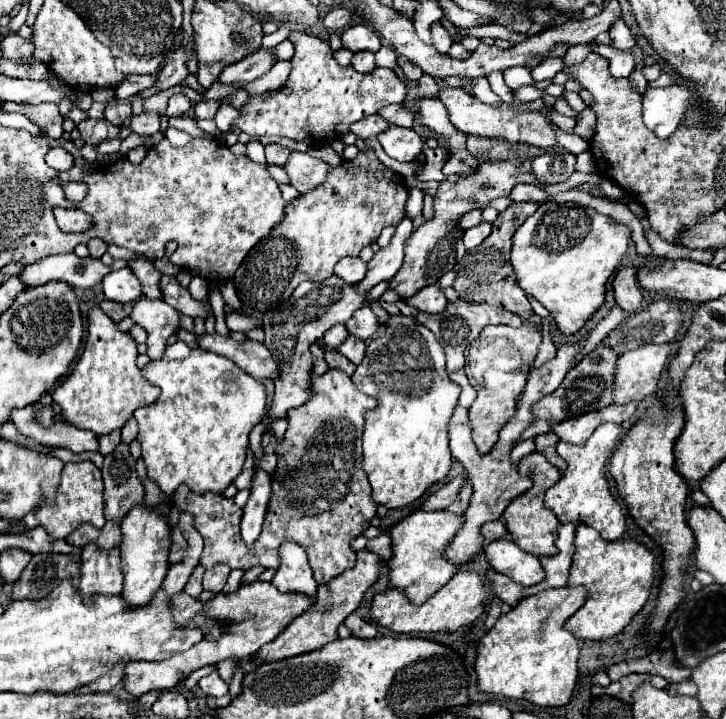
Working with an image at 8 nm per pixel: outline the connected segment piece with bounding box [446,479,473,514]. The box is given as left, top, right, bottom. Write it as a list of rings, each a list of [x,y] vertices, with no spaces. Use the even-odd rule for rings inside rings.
[[[466,479],[466,484],[461,489],[456,500],[446,508],[446,512],[454,512],[454,514],[464,514],[469,506],[470,499],[472,496],[472,487],[470,480]]]

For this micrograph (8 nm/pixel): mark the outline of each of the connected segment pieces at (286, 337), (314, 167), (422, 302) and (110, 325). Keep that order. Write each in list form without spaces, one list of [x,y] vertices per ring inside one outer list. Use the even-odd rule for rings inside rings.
[[[330,276],[324,282],[302,282],[292,298],[282,302],[276,310],[268,310],[264,314],[264,346],[274,354],[274,360],[280,366],[280,378],[274,382],[276,392],[272,400],[272,412],[270,418],[264,420],[266,426],[270,426],[276,418],[286,418],[286,412],[290,408],[302,406],[310,400],[310,370],[312,370],[312,354],[310,346],[316,340],[322,340],[324,332],[332,328],[334,324],[348,322],[352,314],[364,304],[362,294],[356,292],[352,284],[346,284],[338,276]]]
[[[292,152],[284,170],[290,178],[290,186],[294,186],[300,194],[310,192],[320,182],[326,180],[326,164],[318,158],[308,156],[306,152]]]
[[[432,284],[432,286],[426,286],[422,288],[416,296],[412,296],[408,300],[408,304],[420,312],[428,312],[428,314],[440,314],[444,312],[448,300],[444,298],[442,294],[442,288],[438,284]]]
[[[96,306],[88,314],[88,340],[84,346],[84,352],[74,366],[72,374],[64,380],[62,386],[58,386],[52,394],[54,402],[62,406],[62,418],[68,424],[74,424],[76,428],[92,430],[96,436],[106,436],[112,430],[122,430],[122,426],[128,422],[128,418],[142,406],[150,406],[160,396],[160,388],[152,386],[136,366],[136,342],[130,334],[124,334],[116,328],[116,324]]]

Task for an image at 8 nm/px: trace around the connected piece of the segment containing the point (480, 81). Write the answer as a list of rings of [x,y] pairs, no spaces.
[[[476,78],[476,80],[474,80],[474,86],[472,86],[470,90],[474,92],[474,96],[476,96],[480,102],[484,102],[484,104],[488,104],[488,106],[500,106],[500,104],[502,104],[500,96],[496,96],[496,94],[492,92],[492,88],[490,88],[490,84],[488,84],[486,78]]]

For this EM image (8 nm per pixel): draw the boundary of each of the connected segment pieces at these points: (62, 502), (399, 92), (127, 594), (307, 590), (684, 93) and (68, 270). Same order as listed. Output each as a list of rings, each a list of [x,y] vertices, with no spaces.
[[[68,462],[62,470],[62,482],[54,504],[44,504],[36,512],[36,518],[52,538],[66,538],[78,526],[90,522],[92,526],[104,526],[104,496],[102,496],[102,472],[92,462]]]
[[[290,32],[288,40],[294,44],[294,58],[288,82],[268,94],[250,96],[248,102],[240,108],[240,118],[232,126],[238,126],[248,136],[286,136],[296,142],[326,140],[334,142],[336,138],[348,134],[352,122],[378,114],[380,108],[388,104],[400,104],[406,98],[404,82],[388,68],[374,68],[368,74],[360,74],[350,66],[340,66],[330,46],[306,32]]]
[[[134,506],[122,520],[122,544],[120,544],[120,570],[124,574],[122,598],[136,606],[146,606],[160,588],[168,572],[168,550],[170,550],[170,526],[168,518],[146,506]]]
[[[286,542],[280,548],[282,564],[276,570],[272,578],[272,586],[276,586],[280,592],[296,592],[296,594],[308,594],[308,598],[316,598],[316,580],[312,576],[312,568],[308,564],[306,552],[302,546]]]
[[[666,86],[666,88],[648,88],[644,94],[644,124],[660,140],[672,136],[678,128],[688,104],[690,90],[686,86]]]
[[[60,254],[46,256],[34,264],[28,264],[20,272],[20,280],[26,282],[26,288],[46,284],[50,280],[60,280],[76,288],[92,288],[102,282],[102,278],[110,272],[96,258],[78,258],[76,254]]]

